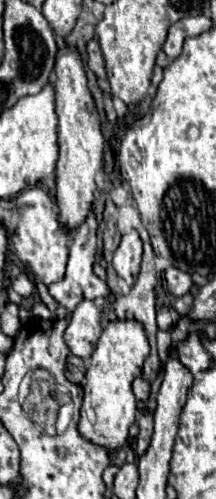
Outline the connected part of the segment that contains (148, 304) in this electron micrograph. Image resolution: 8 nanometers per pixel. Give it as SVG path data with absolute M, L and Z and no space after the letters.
M144 227L138 229L142 241L144 241L144 259L142 259L142 269L132 285L130 293L124 297L118 297L114 303L114 313L120 321L124 319L136 319L138 323L144 325L148 333L148 343L150 343L150 355L144 363L142 375L156 375L158 373L158 353L156 353L156 267L154 267L154 251L148 239L148 233Z

